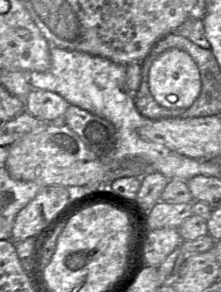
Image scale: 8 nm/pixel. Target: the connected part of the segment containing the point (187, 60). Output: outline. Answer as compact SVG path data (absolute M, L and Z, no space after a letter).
M168 49L153 60L148 73L148 86L161 107L187 109L201 91L198 66L188 53Z

